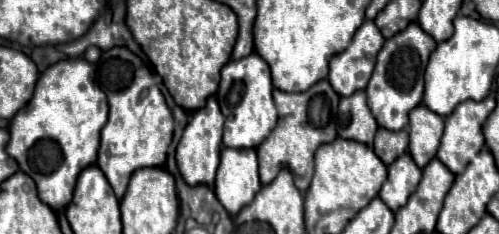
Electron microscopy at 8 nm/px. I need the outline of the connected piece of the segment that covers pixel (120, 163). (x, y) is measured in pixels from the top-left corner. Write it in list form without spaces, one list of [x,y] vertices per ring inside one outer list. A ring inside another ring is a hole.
[[[114,46],[102,52],[96,64],[96,80],[104,90],[110,106],[108,122],[100,132],[102,140],[98,150],[98,168],[104,172],[110,186],[114,188],[116,198],[120,200],[134,170],[164,166],[166,150],[172,142],[174,118],[152,70],[124,46]]]

